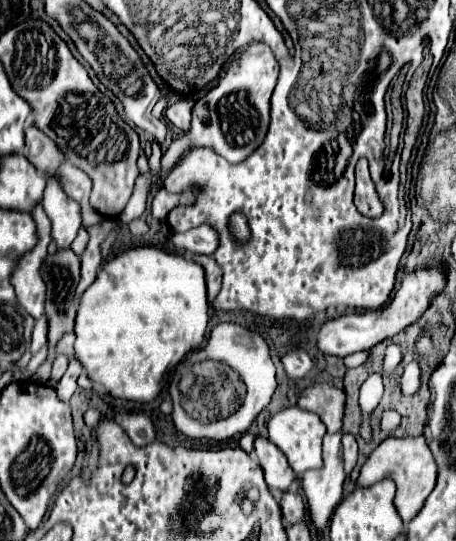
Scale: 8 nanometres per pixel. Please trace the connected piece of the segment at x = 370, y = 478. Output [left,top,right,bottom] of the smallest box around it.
[357,437,438,525]

